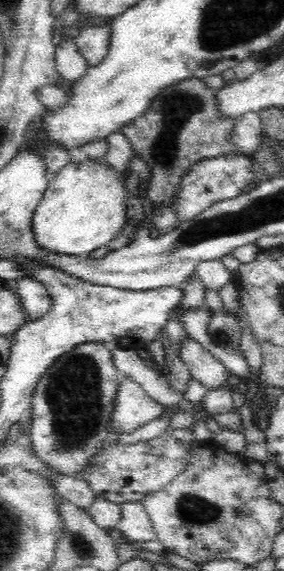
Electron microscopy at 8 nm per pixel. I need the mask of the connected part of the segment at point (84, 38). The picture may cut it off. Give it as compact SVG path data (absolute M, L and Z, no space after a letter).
M108 25L90 26L75 37L76 45L82 57L91 67L96 67L106 59L109 51L111 28Z

